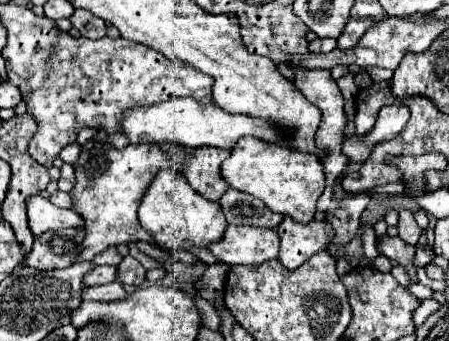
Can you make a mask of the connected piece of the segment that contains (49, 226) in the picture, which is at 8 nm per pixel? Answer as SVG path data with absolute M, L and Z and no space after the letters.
M41 195L27 199L27 217L33 235L41 235L45 231L65 229L65 227L83 227L83 217L79 217L77 211L55 207L49 199Z

